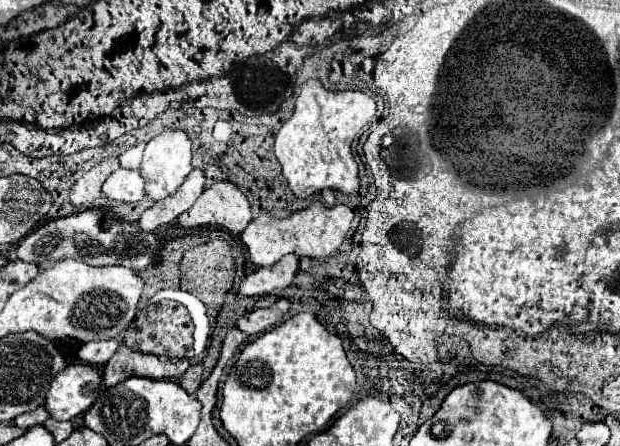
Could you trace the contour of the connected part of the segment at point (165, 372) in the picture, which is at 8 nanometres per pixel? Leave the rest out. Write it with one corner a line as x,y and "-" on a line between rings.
119,344
117,352
103,368
103,382
105,386
117,386
131,376
145,376
155,380
161,380
161,378
179,380
187,372
187,368
189,368
189,360
173,362
153,354
137,352
127,348
125,344

